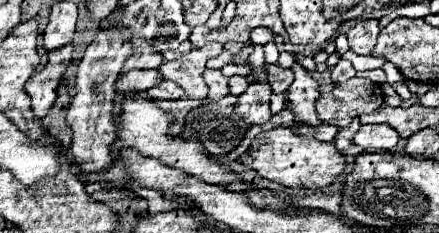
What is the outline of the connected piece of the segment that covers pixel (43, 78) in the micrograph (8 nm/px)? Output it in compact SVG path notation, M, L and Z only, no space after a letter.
M65 45L53 53L49 53L49 61L43 71L35 73L25 91L31 97L31 109L37 117L45 117L57 99L57 87L65 77L67 65L73 61L73 45Z

